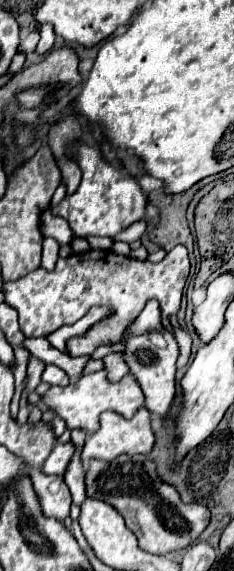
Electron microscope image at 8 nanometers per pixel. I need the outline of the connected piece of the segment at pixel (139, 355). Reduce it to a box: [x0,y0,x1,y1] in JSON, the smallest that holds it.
[125,330,179,420]

